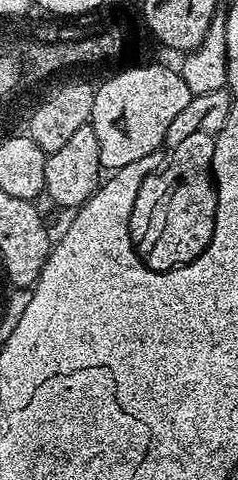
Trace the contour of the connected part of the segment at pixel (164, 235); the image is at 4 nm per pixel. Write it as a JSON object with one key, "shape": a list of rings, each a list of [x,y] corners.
{"shape":[[[193,133],[192,136],[185,137],[180,144],[176,145],[170,150],[171,159],[167,167],[163,170],[156,171],[151,174],[141,183],[141,187],[137,191],[137,196],[134,197],[133,209],[130,211],[130,239],[138,253],[140,259],[147,267],[153,269],[155,272],[167,272],[173,268],[183,267],[186,264],[193,262],[197,257],[205,251],[212,240],[213,229],[216,223],[216,191],[215,182],[211,173],[211,163],[213,159],[213,149],[215,148],[215,138],[207,133]]]}

